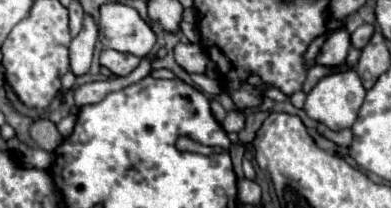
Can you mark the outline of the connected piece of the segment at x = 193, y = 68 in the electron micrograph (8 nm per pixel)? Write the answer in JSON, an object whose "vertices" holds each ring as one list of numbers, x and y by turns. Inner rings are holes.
{"vertices":[[179,43,175,47,175,61,187,71,187,73,205,73,205,65,209,61,209,55,205,49,197,43,183,45]]}

